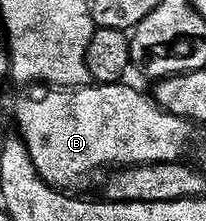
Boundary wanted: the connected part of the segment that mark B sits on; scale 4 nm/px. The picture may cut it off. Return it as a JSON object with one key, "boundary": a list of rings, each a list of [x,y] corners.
{"boundary":[[[121,81],[119,83],[97,83],[93,82],[91,85],[79,86],[71,89],[48,89],[45,95],[40,95],[37,99],[24,99],[16,107],[16,127],[24,144],[28,147],[30,153],[30,161],[34,165],[34,169],[48,184],[57,189],[72,189],[68,187],[76,187],[84,178],[87,177],[91,171],[96,171],[99,167],[108,169],[112,168],[126,168],[126,167],[138,167],[145,163],[174,163],[181,158],[180,155],[184,151],[184,146],[188,143],[188,127],[190,128],[189,120],[181,119],[178,115],[172,115],[168,111],[163,111],[162,108],[157,105],[147,95],[139,95],[132,87],[127,87],[127,82]]]}

